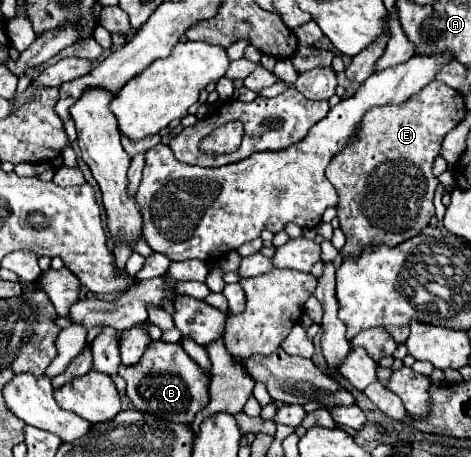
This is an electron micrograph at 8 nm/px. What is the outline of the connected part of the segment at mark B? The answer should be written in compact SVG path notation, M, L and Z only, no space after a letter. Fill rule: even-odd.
M152 341L144 351L142 359L134 365L120 365L118 373L126 379L126 393L134 407L142 413L152 413L156 417L174 423L192 423L194 415L204 409L210 401L208 381L210 377L188 357L180 343Z

